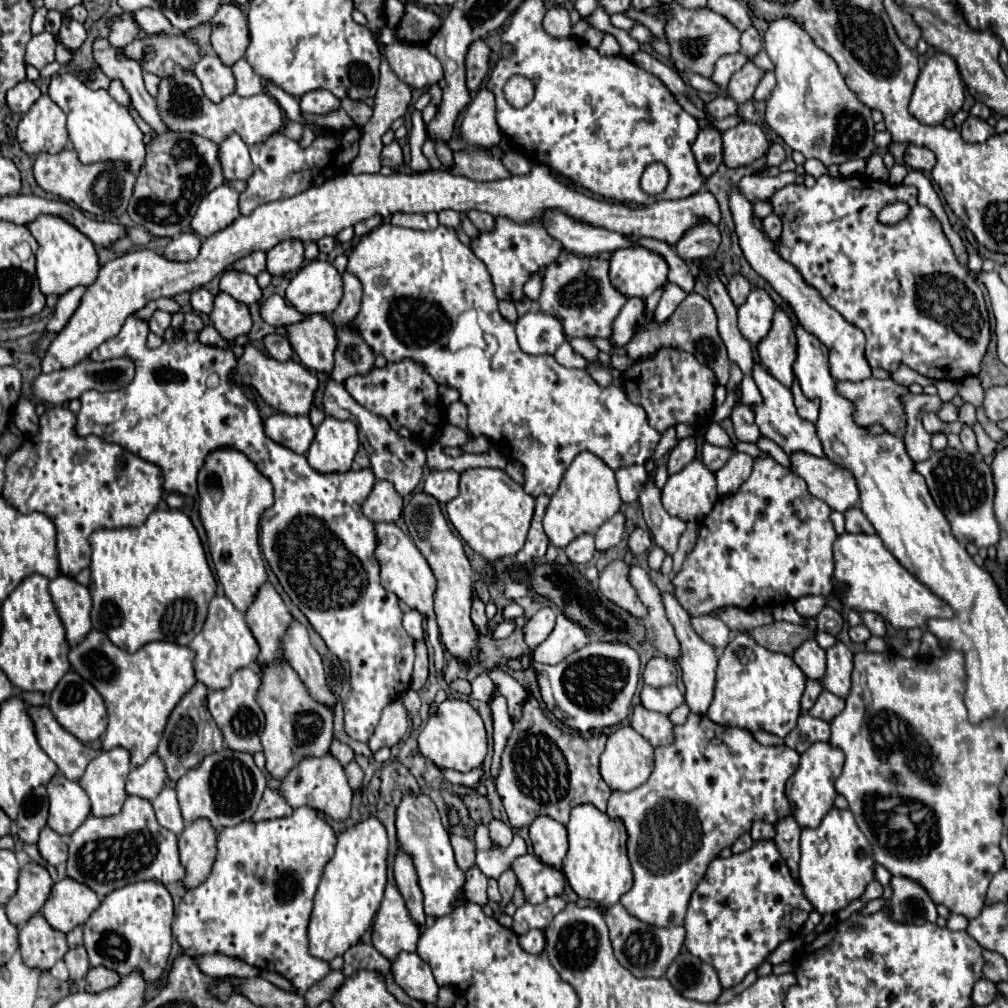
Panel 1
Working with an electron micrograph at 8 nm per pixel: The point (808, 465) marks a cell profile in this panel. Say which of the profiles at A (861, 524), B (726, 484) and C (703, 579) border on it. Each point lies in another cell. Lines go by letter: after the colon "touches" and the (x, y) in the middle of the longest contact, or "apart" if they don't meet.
A: touches (850, 507)
B: apart
C: touches (809, 490)

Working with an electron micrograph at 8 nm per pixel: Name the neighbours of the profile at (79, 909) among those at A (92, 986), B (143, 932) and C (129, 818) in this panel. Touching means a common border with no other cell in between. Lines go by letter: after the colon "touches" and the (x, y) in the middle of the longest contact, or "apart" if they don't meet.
A: apart
B: touches (92, 912)
C: touches (86, 886)

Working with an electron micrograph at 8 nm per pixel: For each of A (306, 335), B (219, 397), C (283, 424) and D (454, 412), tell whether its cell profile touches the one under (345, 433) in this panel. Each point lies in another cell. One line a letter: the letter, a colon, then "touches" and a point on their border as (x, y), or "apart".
A: apart
B: touches (320, 471)
C: touches (311, 442)
D: apart

